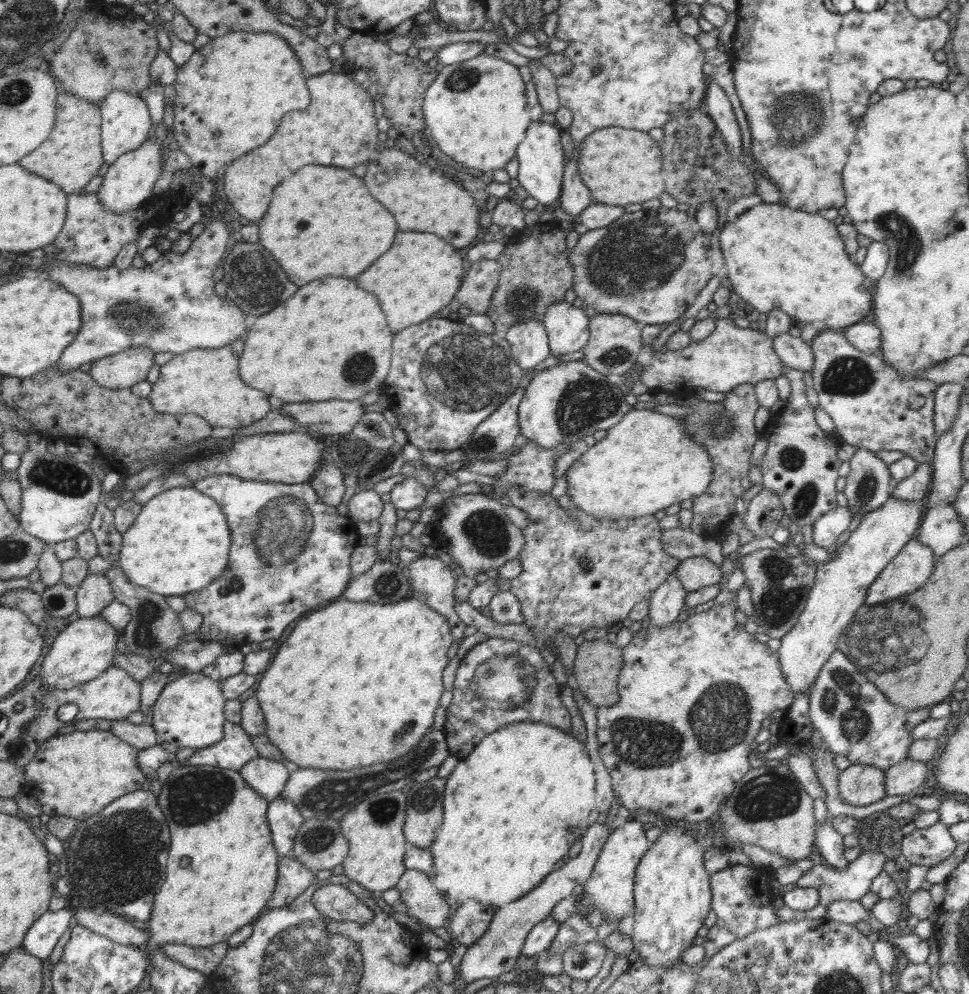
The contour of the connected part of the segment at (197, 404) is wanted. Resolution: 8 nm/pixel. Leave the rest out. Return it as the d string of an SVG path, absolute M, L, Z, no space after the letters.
M244 338L220 348L197 348L174 355L160 367L159 378L152 384L148 399L154 409L168 415L194 413L213 427L242 428L254 424L271 411L268 394L246 386L239 375L239 360Z

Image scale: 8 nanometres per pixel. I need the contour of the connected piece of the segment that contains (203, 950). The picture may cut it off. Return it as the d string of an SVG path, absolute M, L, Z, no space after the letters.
M227 941L204 947L166 942L158 946L158 949L162 949L168 957L172 957L182 965L209 976L226 956L229 947Z

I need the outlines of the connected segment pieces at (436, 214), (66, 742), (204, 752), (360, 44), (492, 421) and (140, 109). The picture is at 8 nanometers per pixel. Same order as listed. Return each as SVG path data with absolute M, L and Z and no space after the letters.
M380 146L378 152L382 154L370 162L364 180L372 196L396 216L400 230L436 232L448 244L462 250L472 244L472 240L480 234L480 219L483 214L471 194L400 150Z
M90 730L72 733L56 734L46 739L36 752L36 755L24 767L25 780L21 791L28 796L34 796L40 803L42 812L48 816L68 816L83 821L88 817L98 814L106 804L114 802L118 796L146 787L146 773L138 766L139 750L126 742L119 740L110 731Z
M227 720L224 723L223 740L213 746L196 749L194 754L186 759L185 766L208 765L239 771L246 762L256 757L259 757L258 750L246 731L239 724Z
M354 32L347 39L342 40L343 55L349 62L367 71L374 70L381 85L375 99L382 102L386 118L390 120L391 128L399 132L404 138L414 138L416 132L427 129L422 110L426 89L434 82L438 71L428 66L419 57L410 57L406 53L393 52L383 39L374 39Z
M542 364L536 365L532 368L535 372L524 372L522 380L519 382L518 388L515 388L515 392L511 393L504 402L494 413L490 414L488 418L482 420L482 424L478 425L478 428L474 428L474 432L470 434L470 440L466 444L462 444L460 448L463 452L463 459L467 460L469 464L473 464L476 461L488 462L494 460L500 460L504 454L512 449L521 439L520 428L518 428L518 413L519 405L523 400L523 394L531 380L534 373L544 370Z
M124 90L108 93L99 103L101 116L101 146L103 160L112 165L122 154L137 150L149 136L152 118L148 106L140 94Z

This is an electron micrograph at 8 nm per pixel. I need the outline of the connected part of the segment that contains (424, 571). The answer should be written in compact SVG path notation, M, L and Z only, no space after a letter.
M426 555L421 556L404 568L408 569L408 580L410 579L411 581L413 598L424 601L424 603L430 606L435 612L447 616L453 635L453 651L455 651L456 647L460 645L460 642L464 639L464 632L467 627L462 620L459 620L458 616L456 616L456 612L453 610L455 602L454 588L456 588L456 582L458 582L457 571L443 563L438 557L428 557Z

